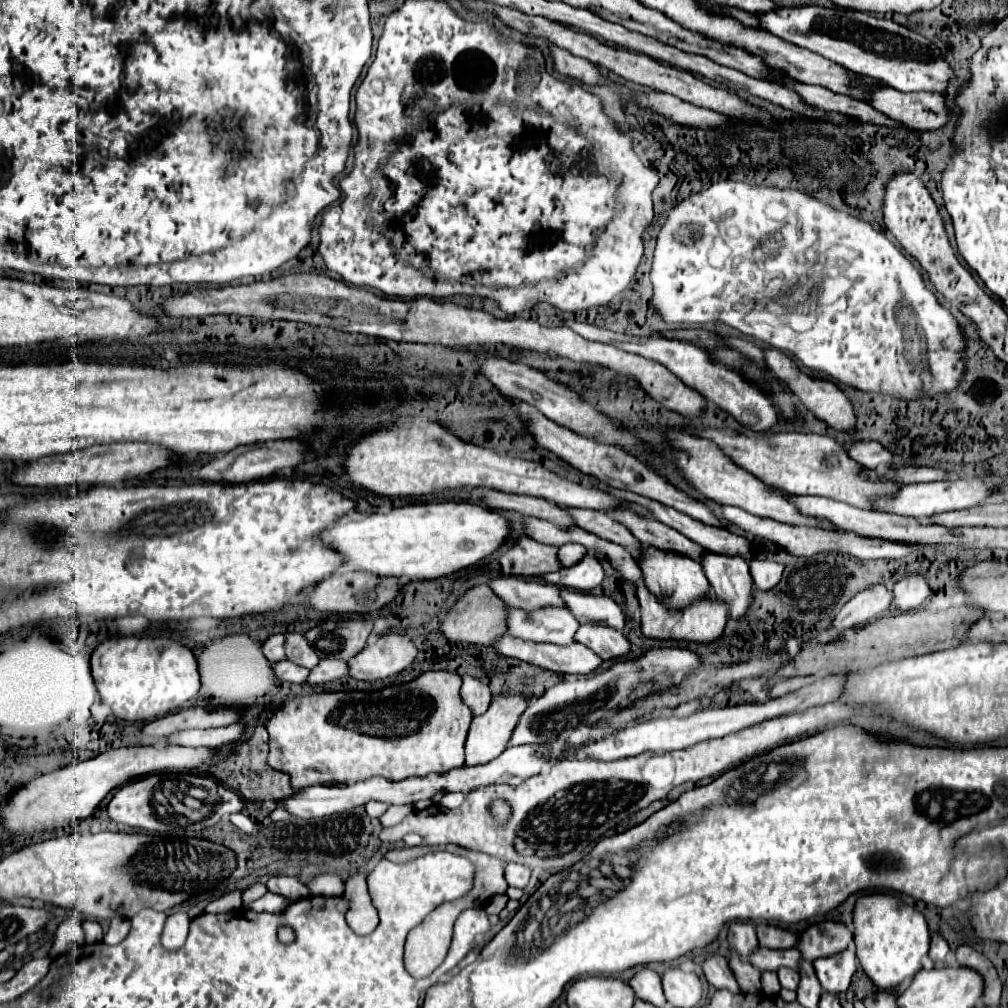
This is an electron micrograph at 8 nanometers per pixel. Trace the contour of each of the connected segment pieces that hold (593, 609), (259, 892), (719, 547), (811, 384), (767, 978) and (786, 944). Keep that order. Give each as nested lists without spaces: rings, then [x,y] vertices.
[[[560,590],[566,600],[568,610],[576,616],[580,624],[604,624],[616,630],[622,630],[626,624],[626,616],[622,608],[608,596],[594,596],[574,590]]]
[[[254,882],[250,888],[246,888],[242,892],[242,906],[248,908],[248,904],[252,904],[254,900],[258,900],[260,896],[264,896],[268,892],[268,888],[262,882]]]
[[[600,484],[600,488],[606,488],[614,496],[618,496],[620,500],[630,500],[630,502],[638,502],[638,504],[646,506],[656,520],[664,522],[670,528],[676,528],[678,532],[682,532],[686,538],[694,540],[696,544],[702,544],[704,548],[708,548],[708,552],[722,554],[722,556],[742,556],[748,562],[754,560],[754,556],[756,556],[756,546],[742,534],[732,534],[724,528],[700,524],[698,520],[684,516],[682,512],[678,512],[674,508],[668,508],[660,502],[654,502],[654,500],[648,500],[642,496],[634,496],[630,492],[620,492],[620,490],[608,488],[604,484]]]
[[[766,348],[764,350],[764,362],[766,362],[766,368],[772,370],[796,396],[798,400],[822,422],[826,422],[830,428],[834,430],[840,430],[840,432],[854,432],[854,426],[856,426],[856,418],[854,418],[854,410],[852,410],[852,402],[848,400],[846,392],[842,388],[838,388],[834,382],[830,380],[818,380],[818,378],[810,378],[806,374],[802,374],[798,370],[798,366],[788,358],[784,356],[782,352],[774,350],[774,348]]]
[[[762,972],[762,992],[766,994],[778,994],[780,992],[780,982],[776,972]]]
[[[756,924],[756,934],[758,934],[758,944],[766,948],[794,948],[796,946],[796,936],[780,926],[770,926],[770,924]]]

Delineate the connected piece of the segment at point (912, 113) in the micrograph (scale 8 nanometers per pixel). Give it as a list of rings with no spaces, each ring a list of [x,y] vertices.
[[[876,88],[870,92],[870,104],[882,114],[906,124],[912,130],[938,130],[946,126],[950,112],[942,94],[898,92],[894,88]]]

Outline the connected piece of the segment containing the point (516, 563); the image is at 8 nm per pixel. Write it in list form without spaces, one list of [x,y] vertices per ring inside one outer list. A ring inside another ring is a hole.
[[[520,538],[500,558],[504,576],[540,576],[562,568],[558,560],[558,546],[542,544],[532,538]]]

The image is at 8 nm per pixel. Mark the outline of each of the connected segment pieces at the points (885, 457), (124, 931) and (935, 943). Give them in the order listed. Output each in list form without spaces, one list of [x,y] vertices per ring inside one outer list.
[[[864,440],[864,442],[856,442],[852,446],[846,446],[850,458],[854,458],[856,462],[864,464],[866,468],[880,468],[880,466],[890,466],[894,456],[890,450],[886,450],[882,444],[872,442],[872,440]]]
[[[112,918],[110,930],[104,934],[106,944],[118,944],[122,938],[126,938],[130,932],[130,920],[128,918]]]
[[[932,934],[932,940],[930,940],[930,958],[934,960],[936,966],[944,966],[944,960],[946,960],[946,954],[948,954],[948,942],[940,936],[940,934]]]

